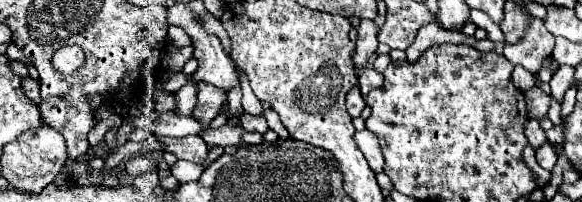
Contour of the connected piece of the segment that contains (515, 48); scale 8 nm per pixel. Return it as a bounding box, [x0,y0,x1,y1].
[505,19,555,73]

